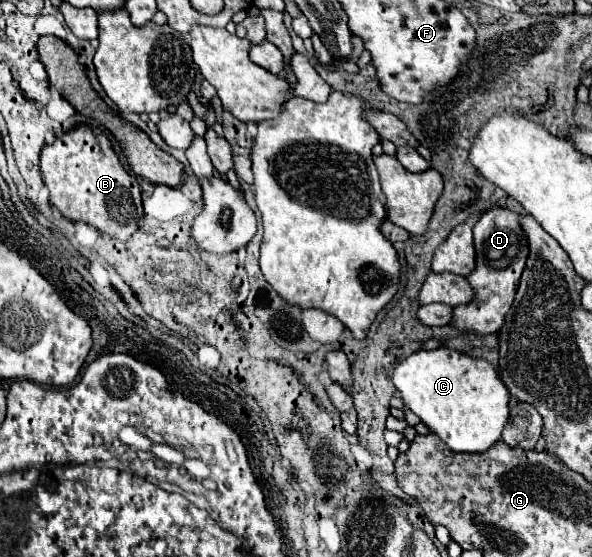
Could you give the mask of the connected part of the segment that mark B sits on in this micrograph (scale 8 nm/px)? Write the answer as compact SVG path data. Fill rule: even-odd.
M80 124L58 136L52 144L46 144L40 154L40 168L44 184L50 190L50 202L72 222L86 222L100 232L126 242L138 230L138 218L144 214L140 186L130 176L112 142L100 128Z

